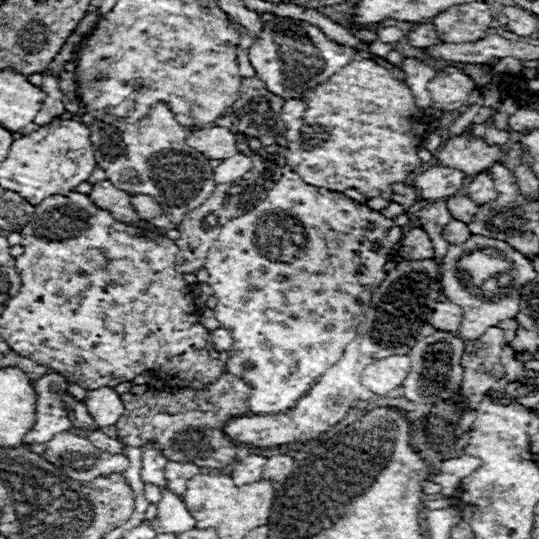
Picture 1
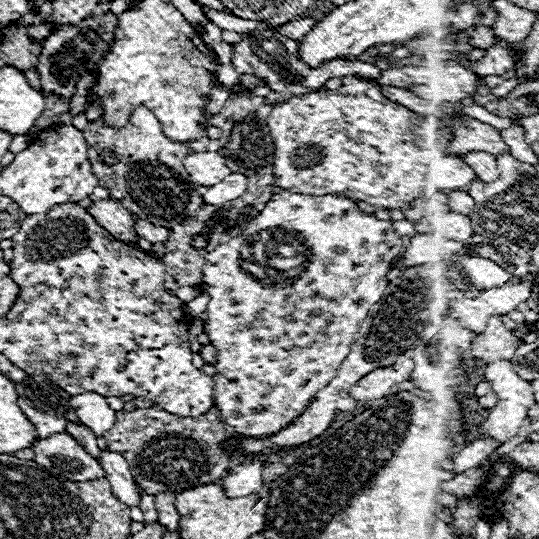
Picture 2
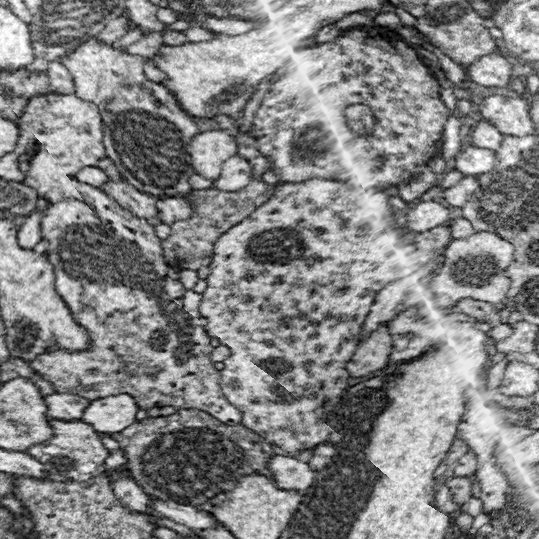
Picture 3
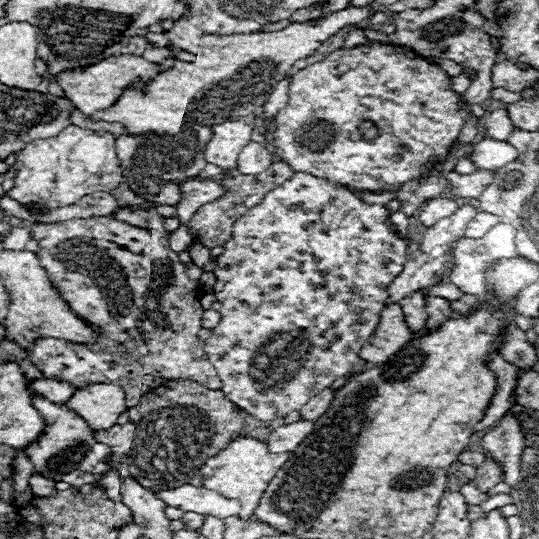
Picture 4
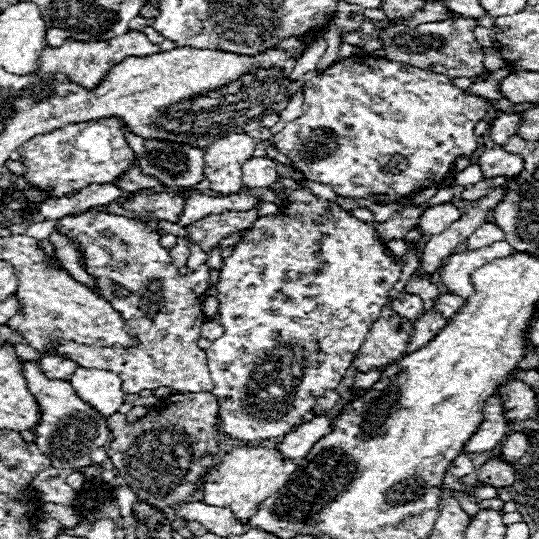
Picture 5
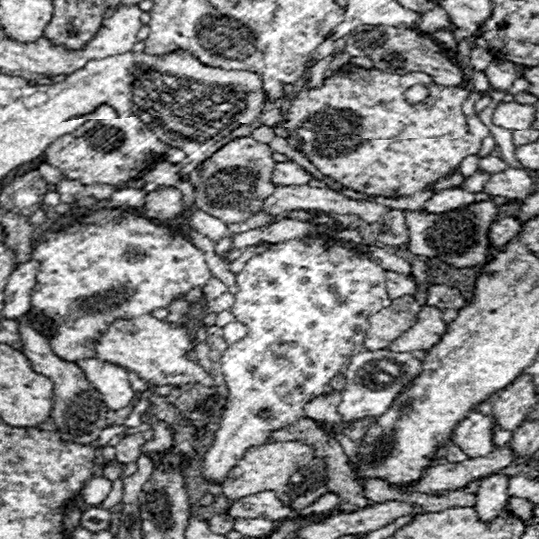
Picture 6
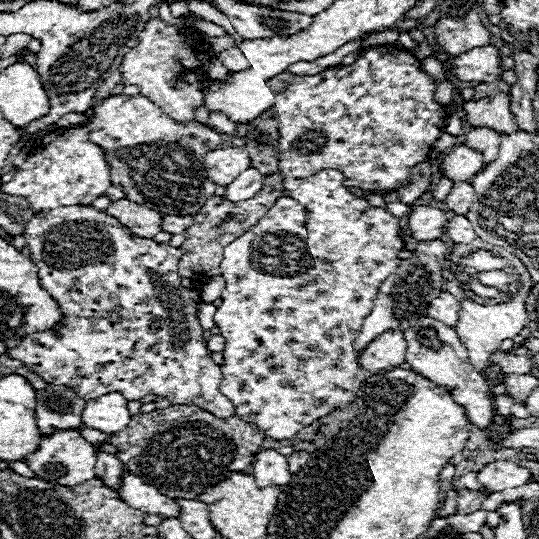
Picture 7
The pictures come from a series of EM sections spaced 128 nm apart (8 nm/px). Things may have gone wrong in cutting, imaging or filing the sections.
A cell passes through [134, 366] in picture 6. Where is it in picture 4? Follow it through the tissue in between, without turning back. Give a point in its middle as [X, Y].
[37, 312]

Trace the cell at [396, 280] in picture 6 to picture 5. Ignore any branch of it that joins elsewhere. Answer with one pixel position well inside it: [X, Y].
[409, 306]

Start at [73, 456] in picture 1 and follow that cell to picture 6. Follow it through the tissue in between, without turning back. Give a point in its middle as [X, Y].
[79, 412]

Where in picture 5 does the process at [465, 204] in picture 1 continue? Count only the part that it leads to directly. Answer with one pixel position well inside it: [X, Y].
[478, 191]

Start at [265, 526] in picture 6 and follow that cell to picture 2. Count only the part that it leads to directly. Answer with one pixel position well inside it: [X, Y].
[123, 485]

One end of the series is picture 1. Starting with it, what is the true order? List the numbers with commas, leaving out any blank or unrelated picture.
1, 2, 7, 3, 4, 5, 6

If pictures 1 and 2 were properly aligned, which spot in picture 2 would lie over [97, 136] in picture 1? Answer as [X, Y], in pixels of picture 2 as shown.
[93, 150]

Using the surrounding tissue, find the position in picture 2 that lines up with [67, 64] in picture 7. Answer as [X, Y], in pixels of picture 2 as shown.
[56, 56]

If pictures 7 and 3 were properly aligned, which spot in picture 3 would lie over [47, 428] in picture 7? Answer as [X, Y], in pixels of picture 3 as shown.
[54, 427]

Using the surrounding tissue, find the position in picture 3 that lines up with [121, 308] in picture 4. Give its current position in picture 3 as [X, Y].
[135, 322]

